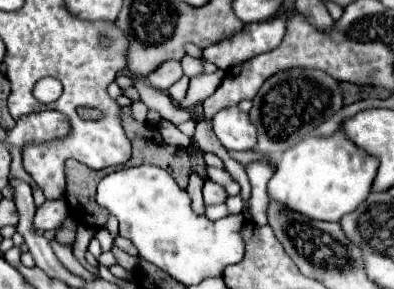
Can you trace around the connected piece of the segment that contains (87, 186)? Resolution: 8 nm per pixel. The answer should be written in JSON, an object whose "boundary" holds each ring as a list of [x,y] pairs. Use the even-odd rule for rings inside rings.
{"boundary":[[[67,160],[65,162],[67,206],[69,206],[71,218],[77,224],[95,226],[95,228],[105,228],[107,226],[109,212],[103,210],[95,202],[95,190],[97,190],[99,180],[103,176],[111,174],[109,170],[113,170],[113,168],[105,168],[105,170],[97,172],[97,170],[87,168],[81,162],[73,162],[73,160]]]}

